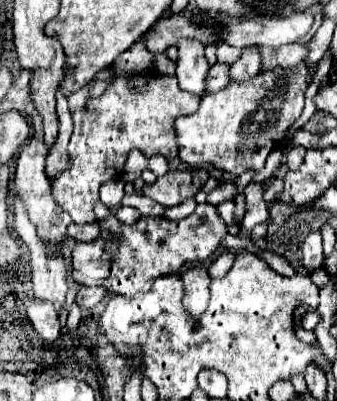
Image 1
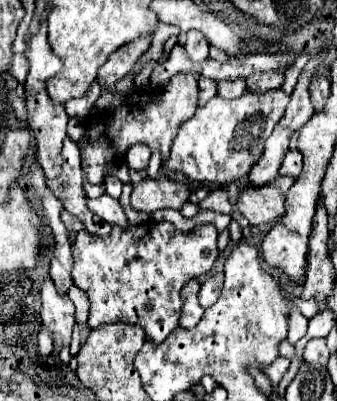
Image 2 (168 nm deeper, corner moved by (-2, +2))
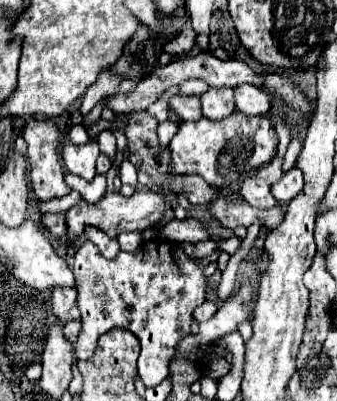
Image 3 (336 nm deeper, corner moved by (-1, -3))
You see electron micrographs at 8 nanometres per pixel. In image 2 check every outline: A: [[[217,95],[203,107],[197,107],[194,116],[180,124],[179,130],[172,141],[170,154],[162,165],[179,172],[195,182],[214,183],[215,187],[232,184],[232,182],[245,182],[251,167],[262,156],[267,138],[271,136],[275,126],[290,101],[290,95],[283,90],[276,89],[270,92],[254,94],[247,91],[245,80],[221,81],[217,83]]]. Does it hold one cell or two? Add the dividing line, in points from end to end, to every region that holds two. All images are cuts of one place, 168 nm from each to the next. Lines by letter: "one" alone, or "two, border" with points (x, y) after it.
A: two, border (247, 92), (233, 99), (225, 99), (217, 95)

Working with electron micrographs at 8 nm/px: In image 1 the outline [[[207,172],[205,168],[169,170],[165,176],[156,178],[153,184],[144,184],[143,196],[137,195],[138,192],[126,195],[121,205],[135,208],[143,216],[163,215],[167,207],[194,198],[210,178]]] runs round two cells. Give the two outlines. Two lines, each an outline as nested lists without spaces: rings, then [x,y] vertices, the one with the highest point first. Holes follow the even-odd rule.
[[[187,168],[186,170],[169,170],[165,176],[160,175],[153,184],[144,184],[144,196],[170,207],[181,204],[184,200],[194,198],[210,178],[205,168]]]
[[[135,192],[133,195],[126,195],[121,205],[126,205],[128,207],[133,207],[143,216],[153,216],[153,215],[163,215],[165,214],[165,210],[167,210],[166,206],[163,204],[159,204],[159,202],[155,202],[155,200],[151,200],[151,198],[147,196],[139,196],[138,192]]]

